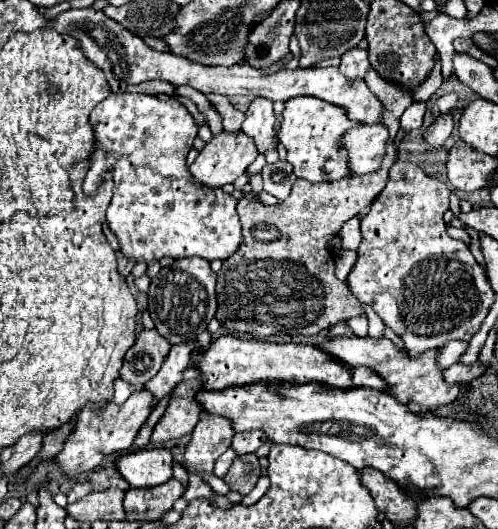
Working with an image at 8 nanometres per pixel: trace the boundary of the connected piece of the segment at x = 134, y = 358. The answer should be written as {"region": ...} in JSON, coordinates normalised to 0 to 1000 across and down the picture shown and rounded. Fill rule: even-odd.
{"region":[[[313,622],[281,626],[273,652],[265,652],[249,675],[241,716],[281,735],[317,705],[341,656],[345,652]]]}

